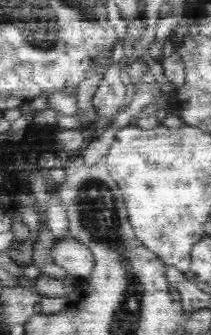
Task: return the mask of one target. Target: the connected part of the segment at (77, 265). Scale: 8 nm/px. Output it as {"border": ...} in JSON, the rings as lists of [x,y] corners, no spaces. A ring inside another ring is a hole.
{"border":[[[64,237],[50,249],[50,257],[58,267],[64,267],[67,274],[74,281],[82,282],[88,279],[94,271],[94,254],[86,245],[74,240],[72,237]]]}

